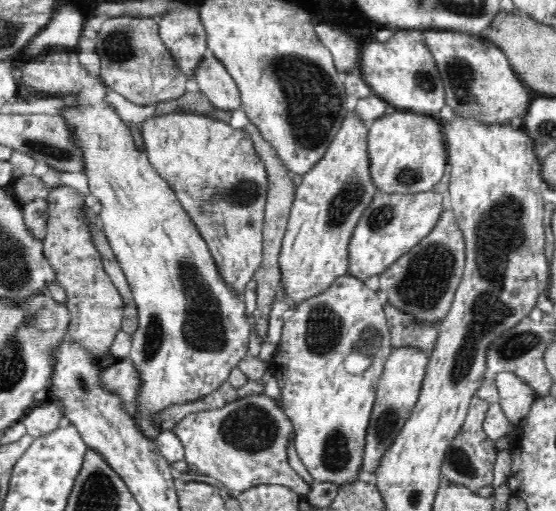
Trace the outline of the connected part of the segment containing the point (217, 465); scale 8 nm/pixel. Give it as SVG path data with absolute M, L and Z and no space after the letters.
M247 395L244 399L238 399L228 403L222 409L213 411L200 411L190 413L176 423L172 430L176 438L184 447L184 458L187 463L194 465L198 471L210 475L221 481L234 493L246 490L250 484L258 482L278 482L288 486L296 494L306 495L311 489L308 483L296 473L288 462L288 444L295 441L294 427L284 407L278 407L276 401L268 395Z

